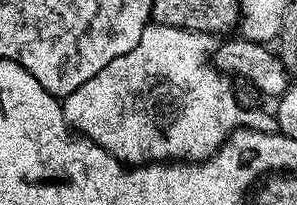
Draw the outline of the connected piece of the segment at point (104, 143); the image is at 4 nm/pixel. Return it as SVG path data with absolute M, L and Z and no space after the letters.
M148 23L145 31L141 31L141 43L129 55L113 59L89 83L81 83L77 91L62 98L63 118L76 134L88 137L128 166L205 161L215 156L230 133L244 127L274 134L277 129L274 116L264 113L262 108L243 112L237 105L232 78L212 64L216 49L216 34Z

